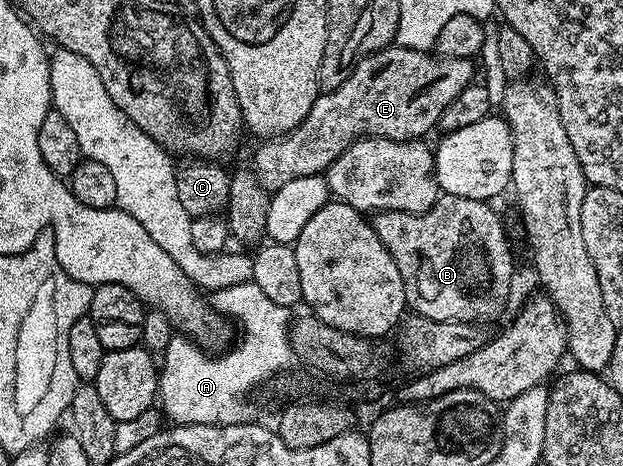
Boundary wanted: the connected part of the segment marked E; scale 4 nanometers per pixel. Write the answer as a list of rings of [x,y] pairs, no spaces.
[[[396,46],[381,48],[378,52],[358,60],[349,77],[340,86],[322,91],[303,122],[295,126],[295,130],[286,132],[283,136],[262,139],[258,143],[261,145],[253,152],[251,171],[262,187],[272,194],[287,186],[287,182],[324,173],[331,162],[339,154],[343,154],[345,147],[354,140],[366,136],[382,136],[388,140],[421,140],[429,131],[437,128],[445,107],[461,94],[465,87],[474,83],[473,66],[473,60],[447,58],[432,51],[420,52],[417,49]]]

